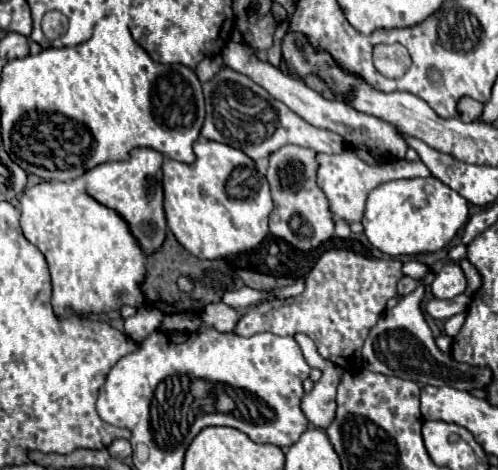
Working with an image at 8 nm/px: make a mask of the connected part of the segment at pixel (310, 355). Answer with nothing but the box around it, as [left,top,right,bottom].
[294,335,342,429]

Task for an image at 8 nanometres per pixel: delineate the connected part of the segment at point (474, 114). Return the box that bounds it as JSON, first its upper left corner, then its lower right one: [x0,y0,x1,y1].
[458,97,482,121]

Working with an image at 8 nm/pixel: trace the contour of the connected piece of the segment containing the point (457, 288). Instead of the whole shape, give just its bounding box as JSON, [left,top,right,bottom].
[430,263,466,299]

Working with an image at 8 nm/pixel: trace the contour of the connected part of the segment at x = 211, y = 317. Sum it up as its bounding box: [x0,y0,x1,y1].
[202,303,240,333]

